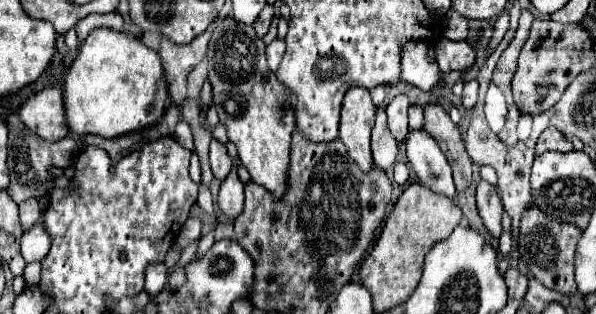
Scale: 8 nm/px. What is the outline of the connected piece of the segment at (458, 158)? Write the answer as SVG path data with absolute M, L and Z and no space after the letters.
M431 102L431 104L425 106L425 126L423 126L423 130L427 130L427 132L437 140L439 148L443 150L443 154L445 154L445 158L447 158L451 170L453 170L453 180L455 180L455 188L457 188L455 198L457 198L459 194L463 194L463 192L469 188L469 184L471 184L471 180L473 180L471 158L469 158L469 154L467 154L467 150L465 150L465 142L463 142L461 130L459 130L457 124L451 122L449 114L447 114L437 102Z

